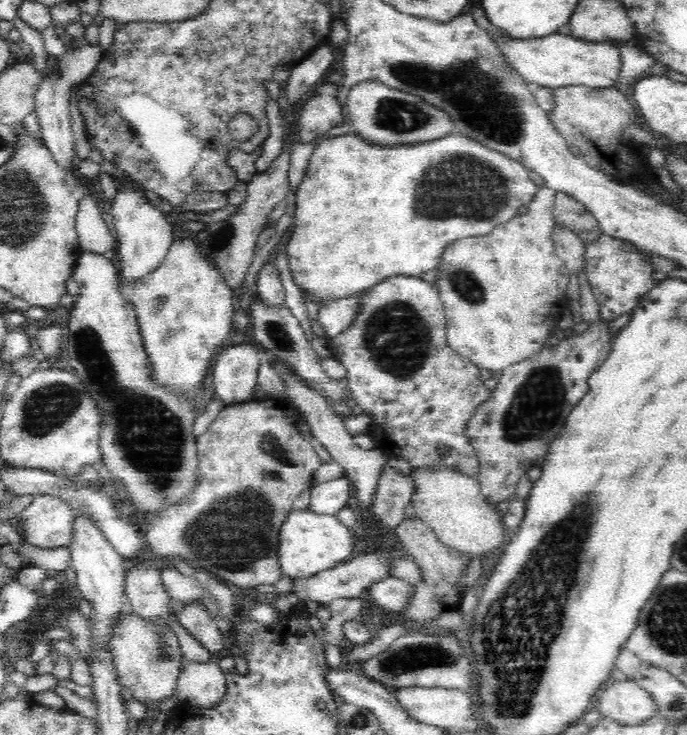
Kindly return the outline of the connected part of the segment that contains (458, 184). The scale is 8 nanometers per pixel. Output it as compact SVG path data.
M353 131L322 139L309 160L303 182L295 194L295 222L292 226L293 232L287 237L288 244L286 247L294 282L299 288L309 290L312 298L322 300L322 303L328 303L329 301L333 302L341 298L358 295L390 276L400 274L420 276L428 270L438 270L443 263L444 251L453 242L461 238L490 234L497 226L510 222L517 215L516 212L518 212L520 206L527 206L532 202L534 194L539 190L538 184L528 177L528 172L529 170L521 162L458 132L452 132L444 138L433 141L414 142L414 144L390 144L390 146L368 142L360 134Z

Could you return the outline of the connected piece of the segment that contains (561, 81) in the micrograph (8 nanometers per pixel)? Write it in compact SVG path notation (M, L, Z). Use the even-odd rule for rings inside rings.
M502 33L499 39L492 41L504 55L504 61L533 88L544 86L557 89L572 85L604 88L618 84L621 54L614 42L590 42L561 33L529 39L512 38Z

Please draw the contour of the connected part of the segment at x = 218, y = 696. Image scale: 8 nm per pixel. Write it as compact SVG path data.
M218 661L185 662L182 665L176 694L181 705L192 705L200 709L217 707L227 693L226 677Z

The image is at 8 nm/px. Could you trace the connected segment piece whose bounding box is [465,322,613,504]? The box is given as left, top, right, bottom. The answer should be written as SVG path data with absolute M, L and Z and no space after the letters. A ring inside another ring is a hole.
M607 322L592 323L590 330L584 334L580 336L575 335L574 337L570 337L568 339L562 338L561 342L555 347L552 344L546 345L546 347L541 352L538 352L538 354L524 359L522 362L517 362L502 372L497 388L491 392L491 397L479 406L479 409L471 418L467 429L465 430L466 436L470 439L470 445L474 448L479 460L479 471L476 477L479 480L481 493L487 498L488 502L498 504L502 501L510 501L513 499L518 482L520 482L520 478L522 478L522 476L526 476L528 469L532 467L534 462L538 462L538 460L544 461L546 459L548 452L550 452L552 442L554 442L554 440L558 440L557 436L564 428L565 422L567 421L571 410L581 401L583 396L586 396L587 390L589 389L588 380L592 377L594 372L597 372L600 369L600 366L603 366L605 358L612 353L611 343L613 338L610 336L610 332L608 332L607 327Z

